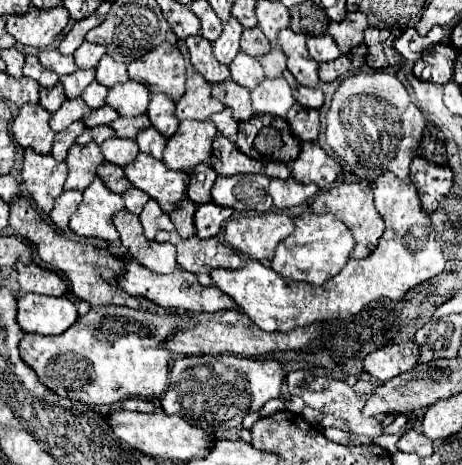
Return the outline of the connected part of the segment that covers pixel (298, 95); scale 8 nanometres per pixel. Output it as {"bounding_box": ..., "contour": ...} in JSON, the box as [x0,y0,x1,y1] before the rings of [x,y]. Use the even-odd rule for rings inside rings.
{"bounding_box":[282,70,324,110],"contour":[[[286,70],[282,76],[284,76],[286,82],[292,86],[292,90],[294,90],[294,100],[296,100],[300,106],[320,110],[320,106],[324,104],[322,88],[300,88],[300,84],[296,84],[294,76],[292,76],[288,70]]]}

